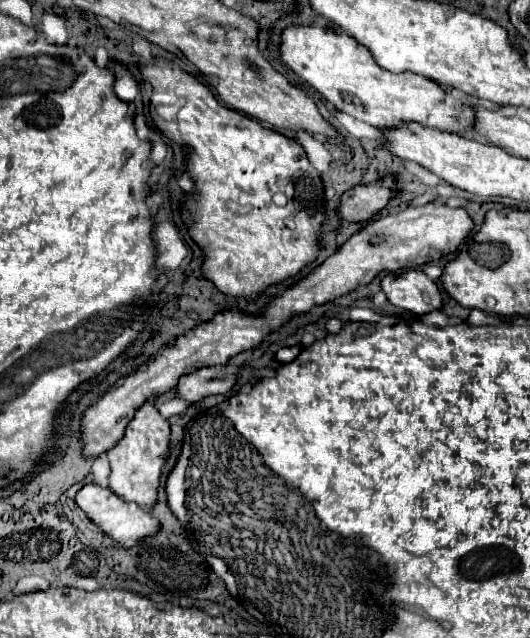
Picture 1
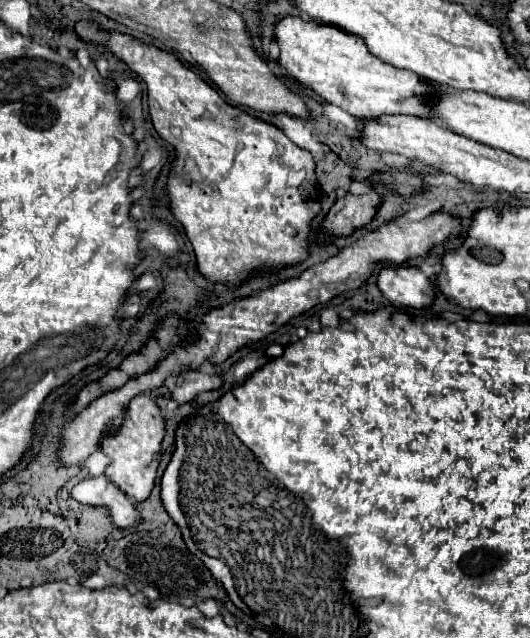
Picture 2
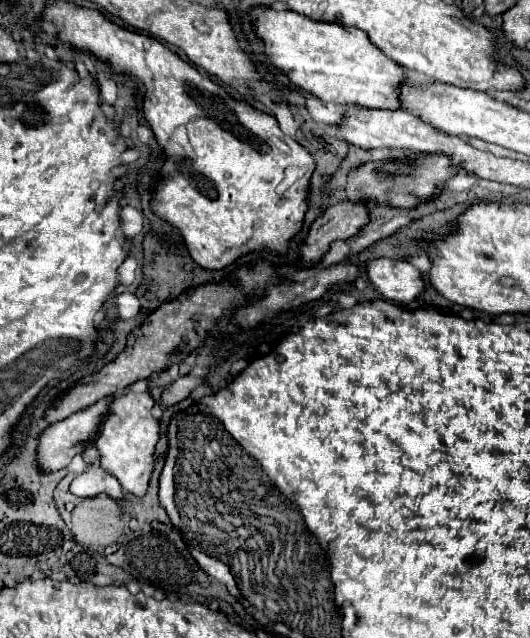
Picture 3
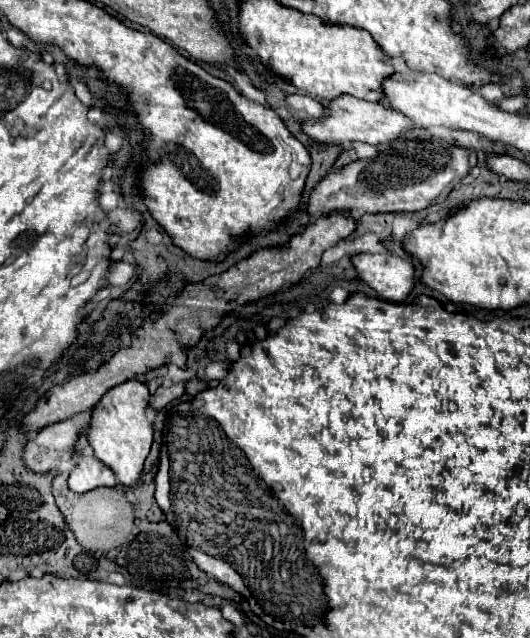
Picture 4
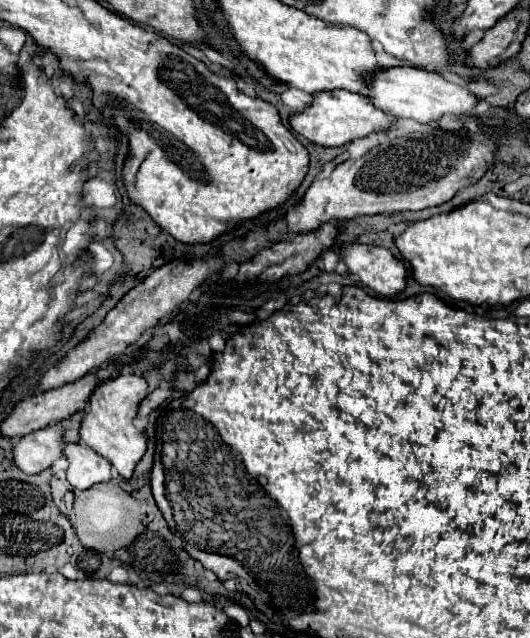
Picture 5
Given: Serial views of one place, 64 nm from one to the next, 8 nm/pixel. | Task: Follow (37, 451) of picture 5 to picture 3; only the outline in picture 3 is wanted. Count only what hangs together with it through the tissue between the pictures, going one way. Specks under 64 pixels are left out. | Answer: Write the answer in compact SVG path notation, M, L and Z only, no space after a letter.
M110 398L106 400L100 400L96 404L92 404L90 408L78 412L78 414L72 414L68 416L66 420L62 422L56 422L56 424L50 424L38 438L38 452L36 452L36 460L38 460L38 468L42 472L56 472L56 470L62 470L66 468L66 464L76 456L76 454L82 454L84 446L94 438L100 422L102 422L102 416L108 412L108 404L110 404Z

